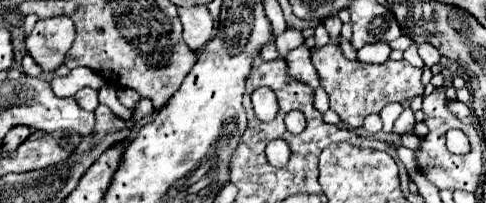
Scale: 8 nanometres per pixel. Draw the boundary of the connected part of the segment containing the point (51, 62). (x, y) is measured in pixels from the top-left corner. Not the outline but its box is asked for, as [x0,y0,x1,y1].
[26,17,74,73]

